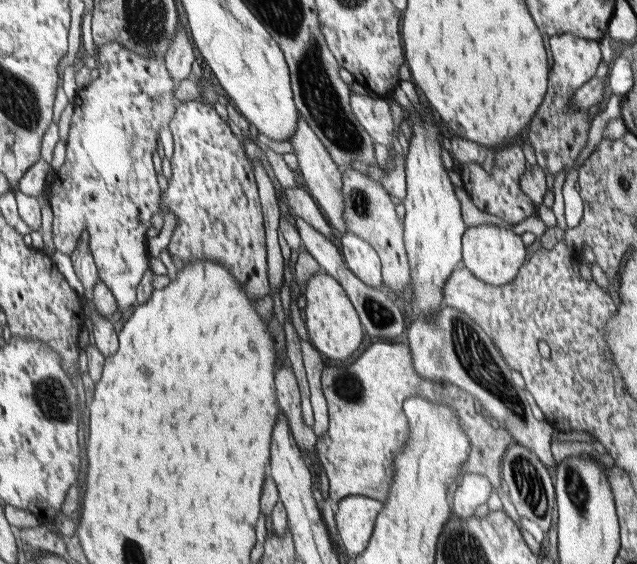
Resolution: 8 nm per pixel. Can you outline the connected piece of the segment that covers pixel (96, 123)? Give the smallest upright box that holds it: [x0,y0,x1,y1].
[47,42,177,314]

